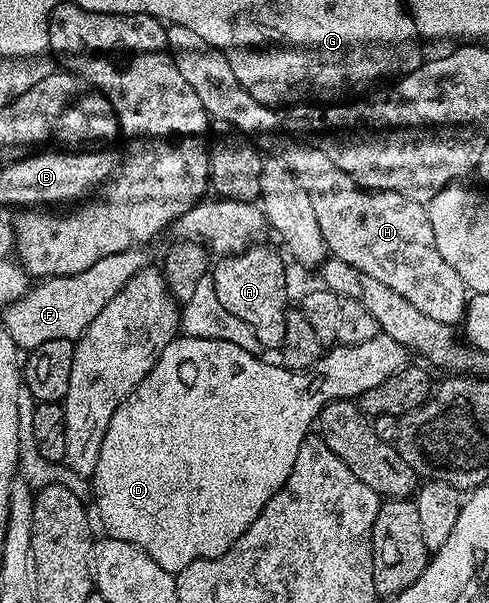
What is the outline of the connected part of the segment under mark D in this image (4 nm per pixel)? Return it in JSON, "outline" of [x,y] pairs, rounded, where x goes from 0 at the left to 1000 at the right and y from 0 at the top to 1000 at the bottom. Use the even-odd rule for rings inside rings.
{"outline":[[[364,556],[325,589],[317,609],[264,660],[235,682],[227,695],[227,708],[219,708],[219,721],[211,721],[211,741],[202,748],[202,768],[186,793],[186,818],[198,823],[198,844],[207,849],[207,864],[215,869],[213,882],[227,891],[241,891],[276,907],[284,907],[325,940],[344,950],[364,952],[401,930],[429,930],[436,924],[454,924],[530,861],[538,841],[546,841],[552,828],[575,813],[579,801],[595,788],[603,761],[611,755],[611,741],[624,726],[634,723],[654,675],[644,675],[648,638],[632,638],[632,615],[618,615],[607,625],[583,625],[583,607],[573,602],[556,605],[540,599],[540,590],[497,582],[481,569],[464,569],[448,562],[407,562]]]}

